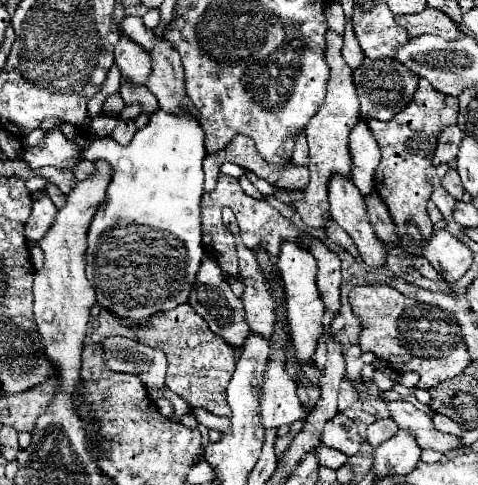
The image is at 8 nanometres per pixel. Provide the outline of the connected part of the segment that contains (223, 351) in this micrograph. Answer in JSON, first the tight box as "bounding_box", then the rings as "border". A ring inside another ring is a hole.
{"bounding_box":[118,303,236,417],"border":[[[190,303],[178,305],[176,309],[166,311],[166,313],[158,313],[158,317],[154,317],[154,321],[150,321],[150,325],[130,325],[130,321],[122,321],[122,317],[118,317],[118,321],[122,325],[132,327],[138,333],[138,341],[142,341],[150,347],[158,347],[166,353],[166,359],[170,365],[168,373],[166,373],[166,387],[170,391],[174,391],[184,401],[188,401],[190,407],[202,407],[214,415],[230,417],[230,407],[226,403],[226,385],[230,383],[230,377],[232,377],[234,365],[236,365],[234,347],[226,345],[226,341],[222,341],[222,337],[218,337],[216,333],[210,333],[206,321],[202,317],[198,317],[198,313],[194,313],[194,307]]]}

